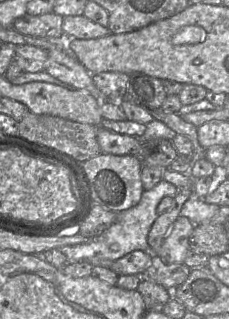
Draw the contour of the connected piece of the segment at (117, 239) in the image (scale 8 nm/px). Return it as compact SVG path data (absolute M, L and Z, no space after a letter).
M163 179L150 190L144 190L139 203L127 210L115 212L115 221L99 236L89 238L90 241L73 246L63 246L59 250L69 262L88 261L93 266L98 263L113 263L135 250L149 251L147 237L156 220L157 206L163 197L174 198L178 188Z

